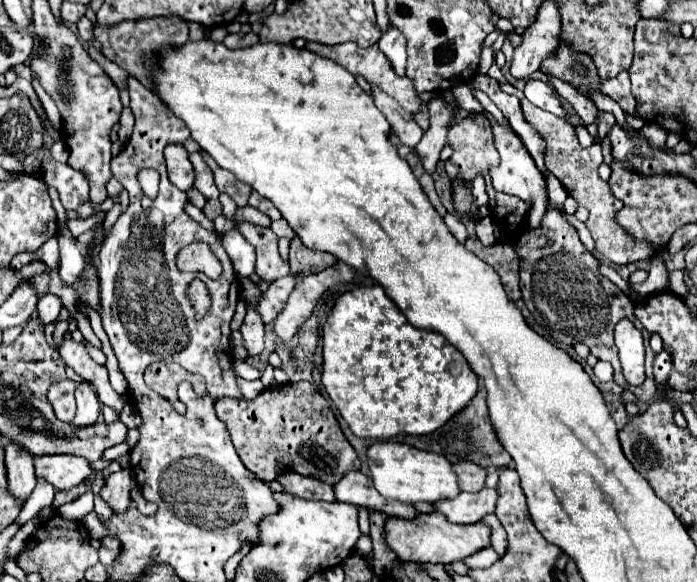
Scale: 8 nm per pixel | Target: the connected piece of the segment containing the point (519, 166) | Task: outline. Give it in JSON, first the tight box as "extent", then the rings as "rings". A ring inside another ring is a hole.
{"extent":[489,123,549,229],"rings":[[[493,123],[493,135],[495,135],[495,147],[501,155],[501,163],[497,167],[489,169],[489,175],[493,179],[493,187],[497,191],[509,193],[509,195],[517,195],[519,199],[523,199],[525,203],[529,203],[529,211],[527,211],[527,229],[537,229],[545,209],[549,205],[547,199],[547,189],[545,189],[545,179],[541,175],[541,171],[537,171],[537,165],[533,163],[533,157],[529,155],[529,151],[525,151],[525,145],[521,143],[521,139],[509,129],[503,127],[499,123]]]}

